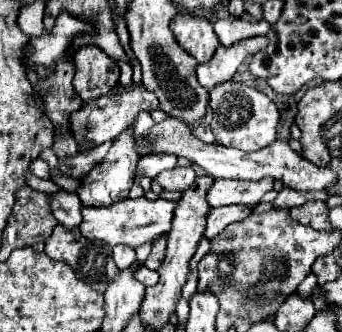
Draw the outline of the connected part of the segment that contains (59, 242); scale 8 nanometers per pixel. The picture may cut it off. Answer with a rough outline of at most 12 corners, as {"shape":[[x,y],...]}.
{"shape":[[57,226],[45,242],[99,294],[113,282],[111,248],[79,228]]}

